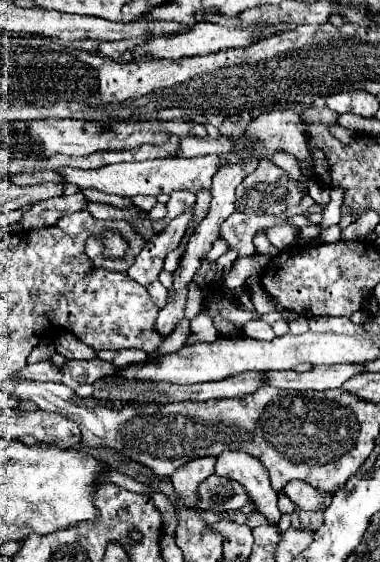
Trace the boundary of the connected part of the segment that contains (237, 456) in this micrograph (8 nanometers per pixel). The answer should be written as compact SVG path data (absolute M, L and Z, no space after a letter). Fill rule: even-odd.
M224 451L216 457L216 473L242 483L248 489L258 511L264 513L272 523L280 521L278 495L270 487L268 471L260 465L260 461L248 453Z

